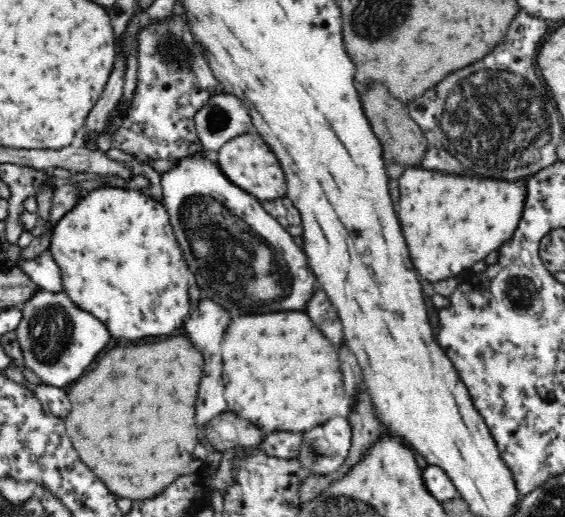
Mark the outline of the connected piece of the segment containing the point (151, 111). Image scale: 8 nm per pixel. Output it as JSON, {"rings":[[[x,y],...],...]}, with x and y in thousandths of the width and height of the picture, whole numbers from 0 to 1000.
{"rings":[[[303,33],[281,46],[253,46],[244,64],[244,133],[242,159],[234,199],[227,207],[223,224],[205,250],[200,280],[221,296],[235,300],[250,313],[274,311],[274,308],[315,308],[358,292],[359,282],[349,263],[343,236],[345,219],[384,180],[395,178],[395,166],[373,141],[366,128],[363,101],[356,85],[345,81],[335,46],[324,35],[304,41]]]}

